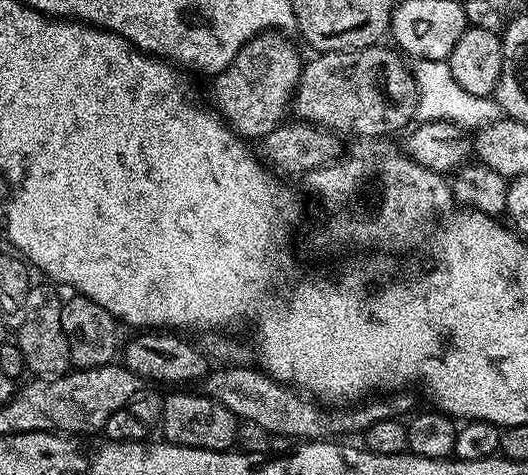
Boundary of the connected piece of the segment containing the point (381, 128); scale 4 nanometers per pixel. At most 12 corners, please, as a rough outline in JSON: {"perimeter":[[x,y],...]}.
{"perimeter":[[393,48],[318,53],[292,98],[307,120],[378,139],[416,113]]}

